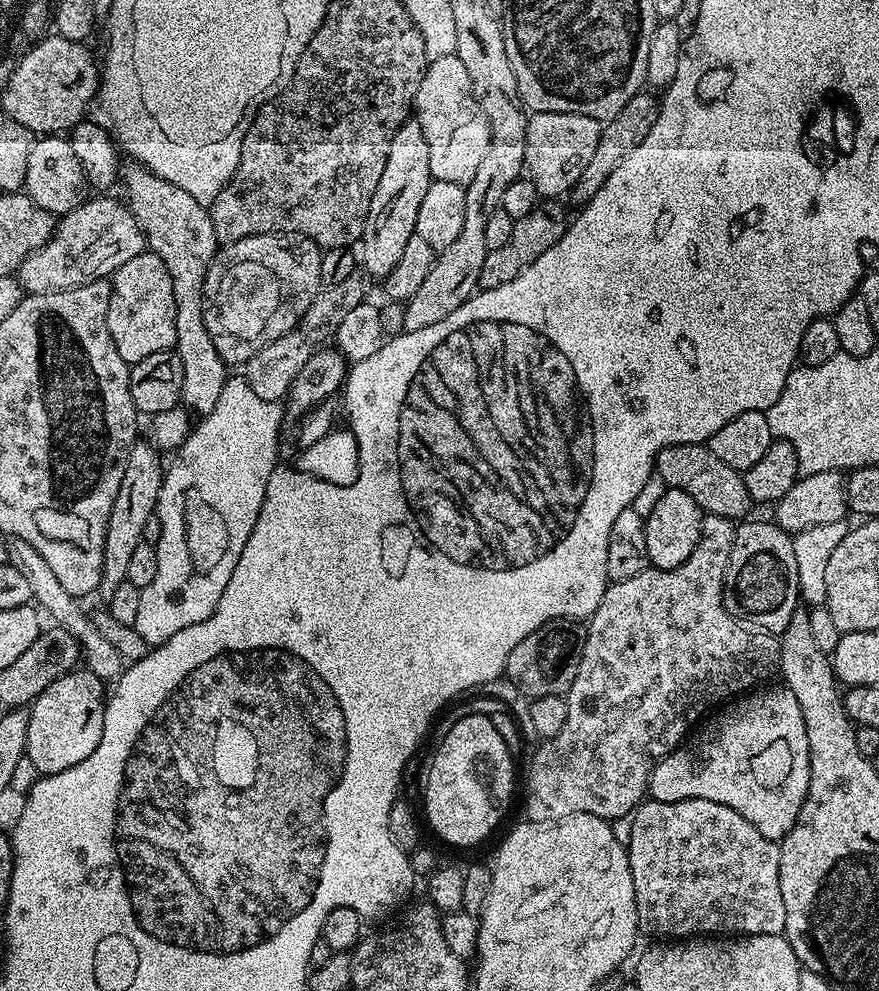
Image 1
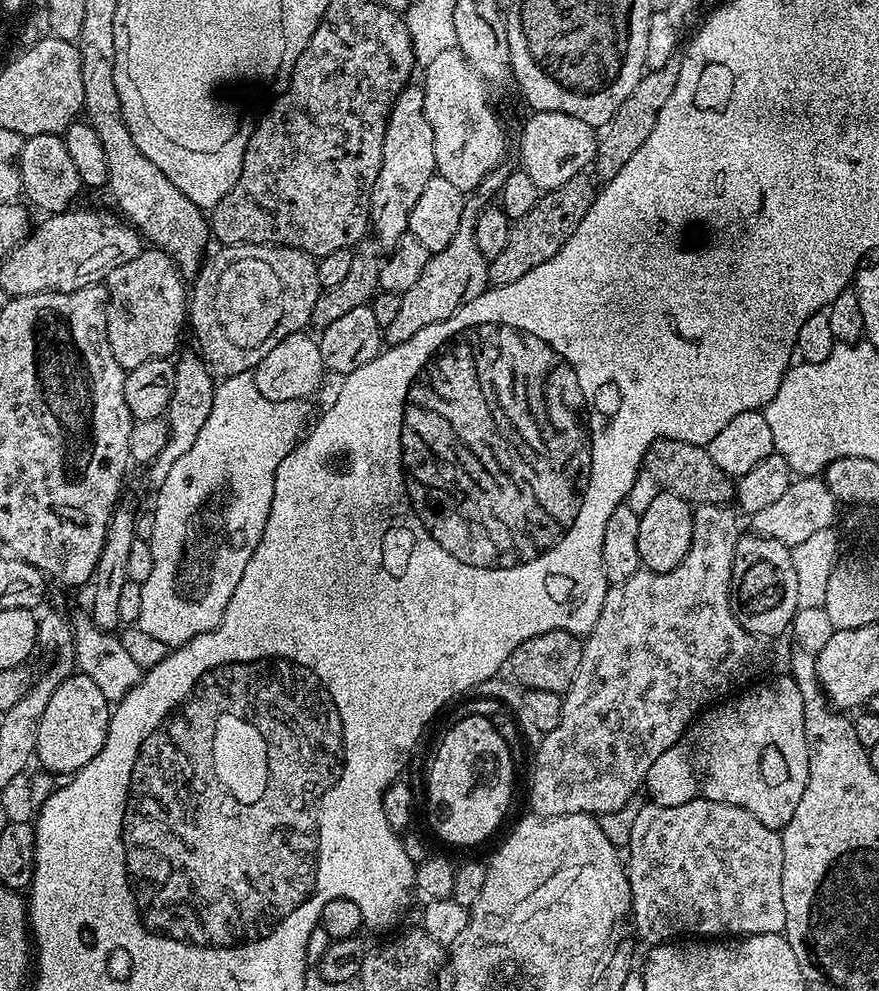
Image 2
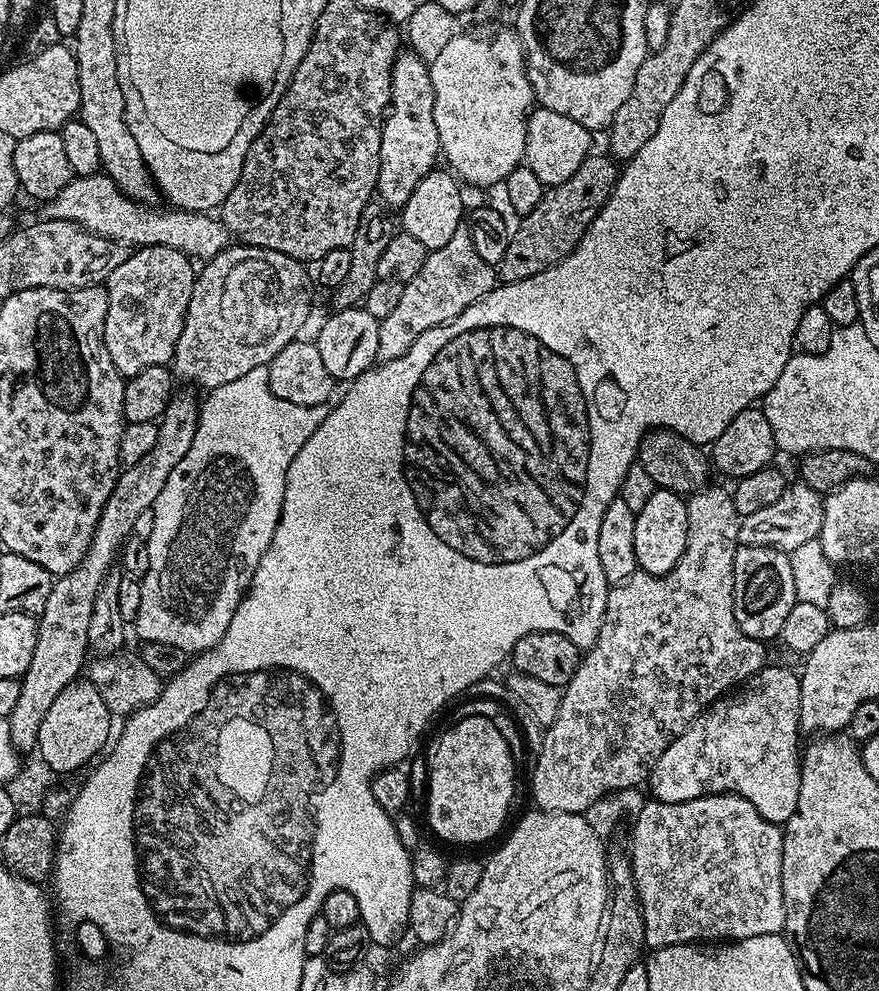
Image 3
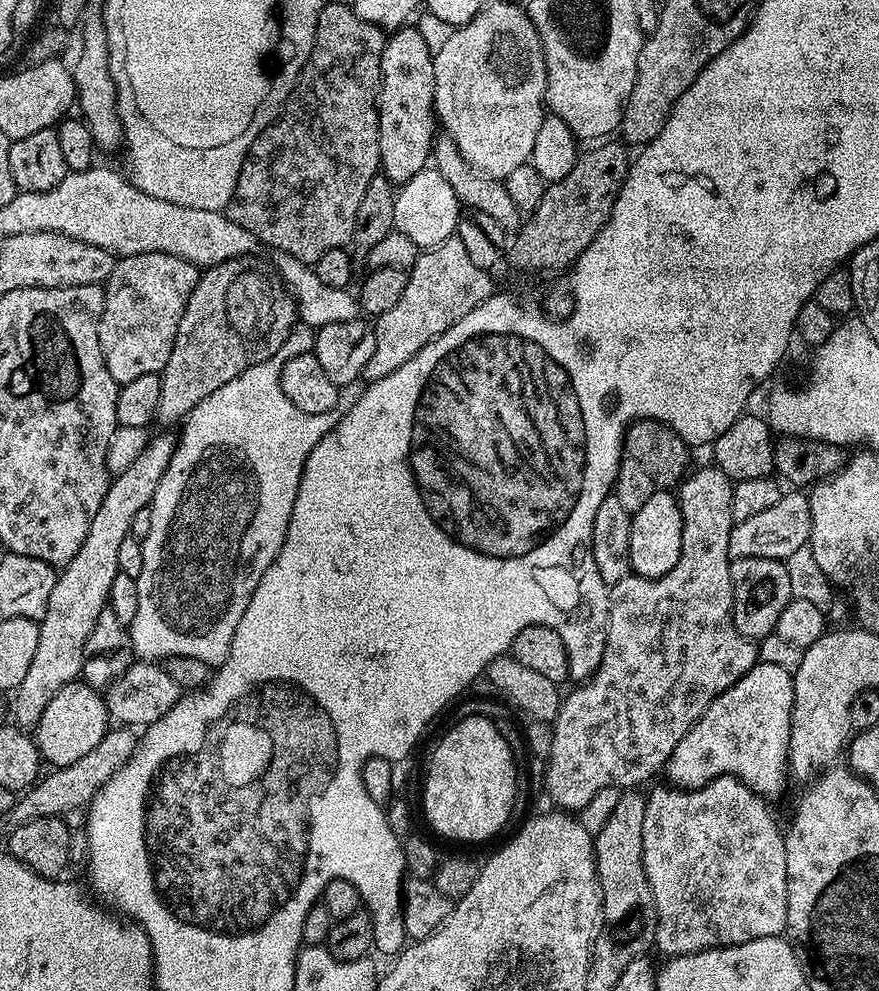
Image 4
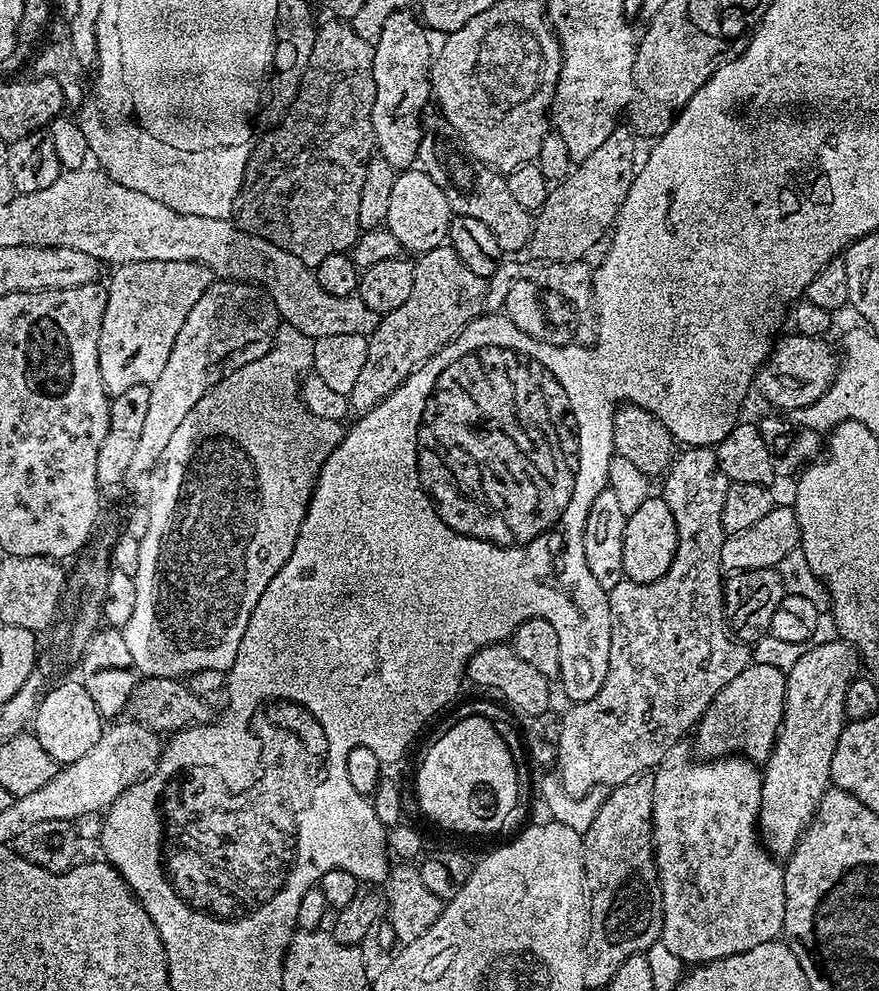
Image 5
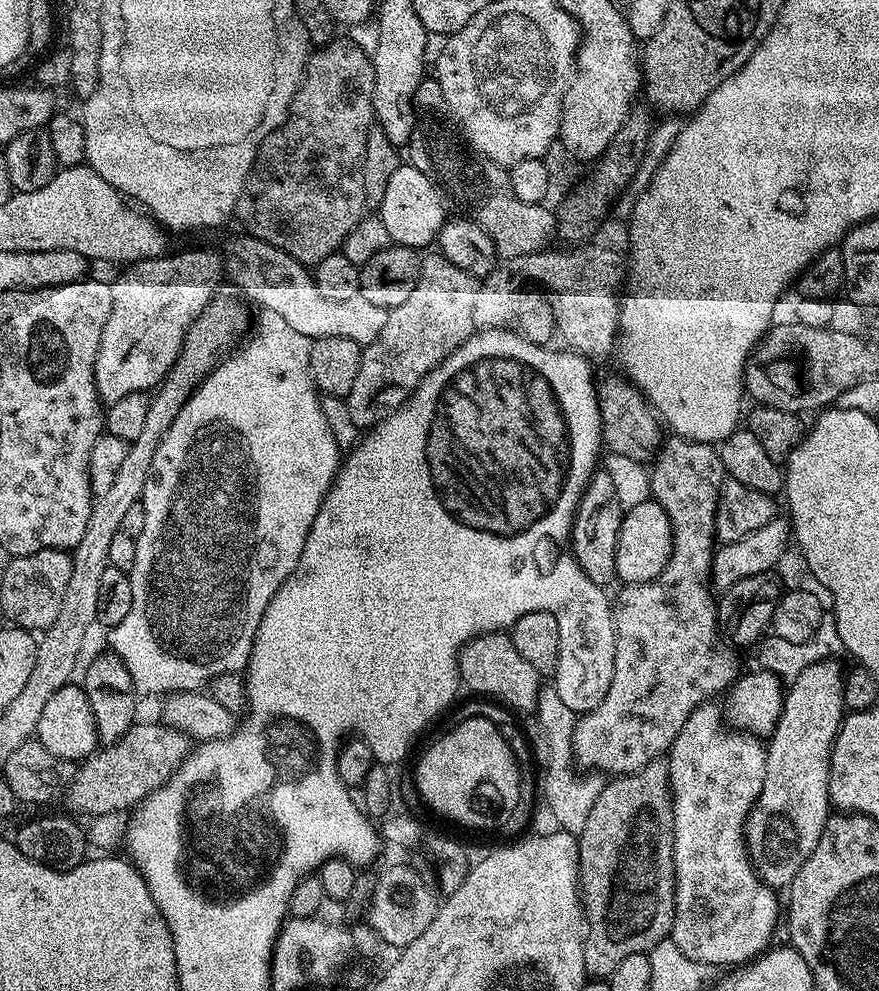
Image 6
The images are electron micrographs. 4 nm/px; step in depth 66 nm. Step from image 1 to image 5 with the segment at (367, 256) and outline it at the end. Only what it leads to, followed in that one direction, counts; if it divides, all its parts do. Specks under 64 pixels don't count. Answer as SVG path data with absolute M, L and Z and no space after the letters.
M412 10L396 12L386 19L379 39L374 44L374 138L378 145L379 155L398 170L407 170L417 163L420 154L420 139L424 137L422 117L425 108L429 107L432 91L432 61L434 54L430 50L430 42L426 42L428 28L418 19Z

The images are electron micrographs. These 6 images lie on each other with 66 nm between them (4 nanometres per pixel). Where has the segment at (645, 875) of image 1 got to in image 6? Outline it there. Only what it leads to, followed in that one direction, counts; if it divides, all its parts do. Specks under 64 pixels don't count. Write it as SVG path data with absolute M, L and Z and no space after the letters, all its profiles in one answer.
M709 702L698 706L694 714L682 726L678 738L674 738L671 748L666 753L668 766L668 786L672 793L672 821L674 822L674 870L676 871L676 893L674 894L674 918L670 939L686 958L690 958L699 964L715 966L715 964L732 964L728 966L743 966L756 959L773 943L772 935L776 932L776 923L782 920L782 900L775 891L769 888L756 874L752 861L748 858L748 848L744 844L744 824L748 820L750 810L756 805L756 799L762 794L762 782L766 782L766 748L761 737L753 736L751 732L733 730L726 726L721 705Z

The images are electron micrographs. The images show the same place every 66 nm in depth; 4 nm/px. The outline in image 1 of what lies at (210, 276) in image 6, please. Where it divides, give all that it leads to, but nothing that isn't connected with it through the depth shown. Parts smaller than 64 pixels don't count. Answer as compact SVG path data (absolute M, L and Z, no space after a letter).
M146 250L138 258L130 258L110 277L112 293L108 307L108 329L118 354L129 366L150 358L150 354L167 352L176 347L176 303L174 282L166 270L166 262Z

